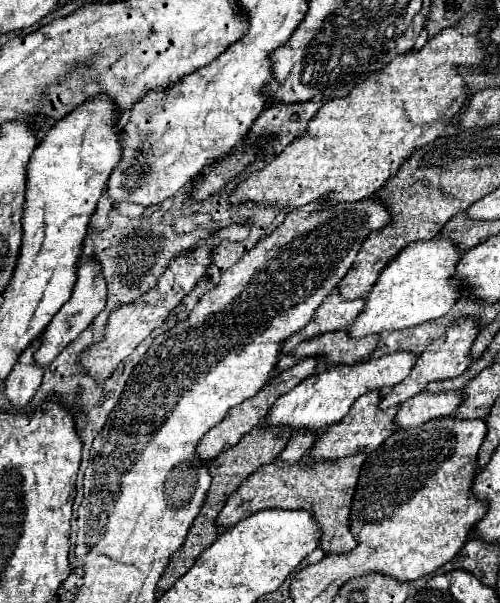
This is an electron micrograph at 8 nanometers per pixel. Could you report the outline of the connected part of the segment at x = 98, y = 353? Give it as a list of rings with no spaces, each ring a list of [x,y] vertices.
[[[230,225],[228,229],[222,229],[220,233],[214,235],[214,239],[210,239],[210,241],[206,241],[206,243],[200,243],[200,247],[192,253],[192,257],[182,255],[182,257],[170,261],[170,269],[166,269],[166,273],[160,277],[160,281],[158,281],[158,285],[152,289],[152,293],[146,293],[146,295],[142,295],[136,303],[124,305],[124,307],[120,307],[118,311],[114,311],[114,313],[110,315],[110,319],[108,319],[104,339],[102,339],[100,343],[92,345],[86,353],[82,353],[82,365],[90,371],[90,375],[92,375],[94,379],[98,379],[98,381],[106,379],[106,377],[118,367],[118,363],[120,363],[124,357],[128,357],[128,355],[136,349],[136,345],[138,345],[140,341],[144,341],[156,327],[162,325],[162,321],[168,317],[168,313],[182,301],[184,295],[188,295],[188,293],[194,289],[194,285],[196,285],[196,283],[200,281],[200,277],[204,275],[206,267],[210,265],[210,251],[212,251],[212,247],[214,247],[218,241],[222,241],[222,239],[242,241],[242,239],[246,239],[248,233],[250,233],[250,229],[248,229],[248,227],[240,227],[240,225]]]

